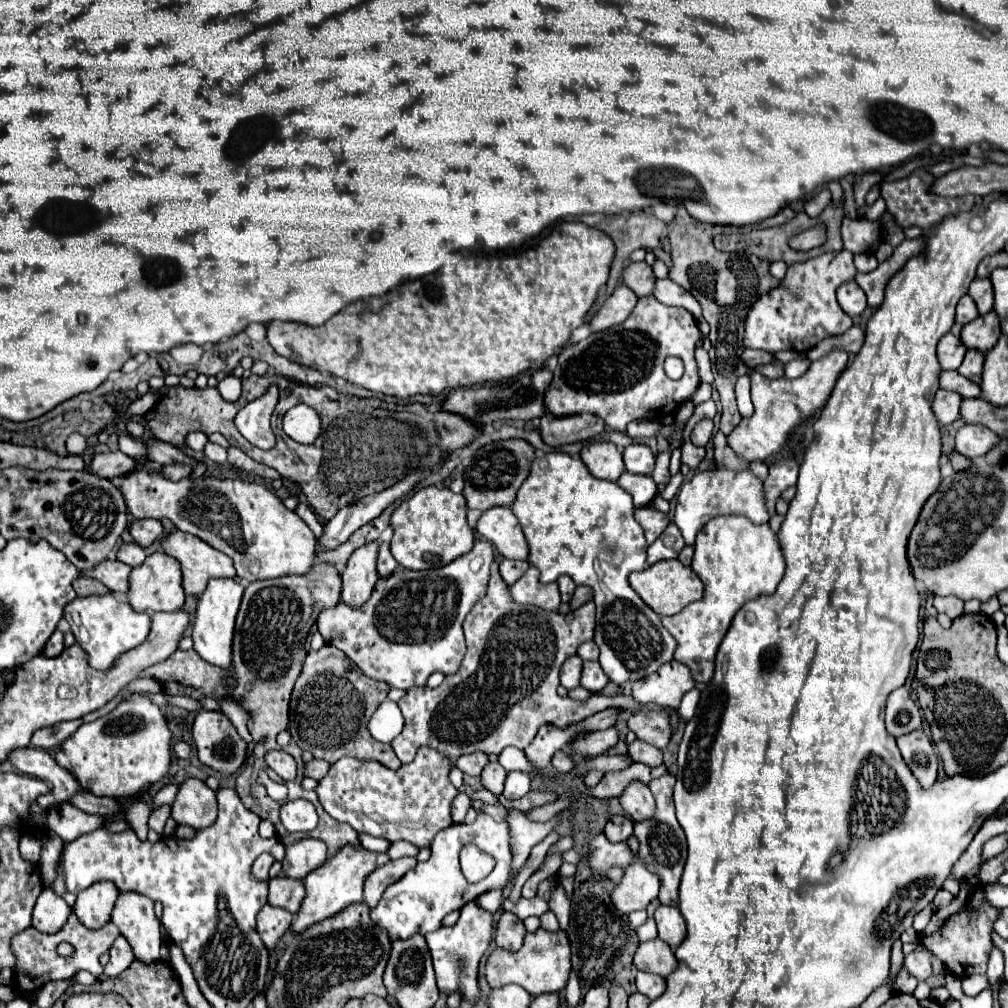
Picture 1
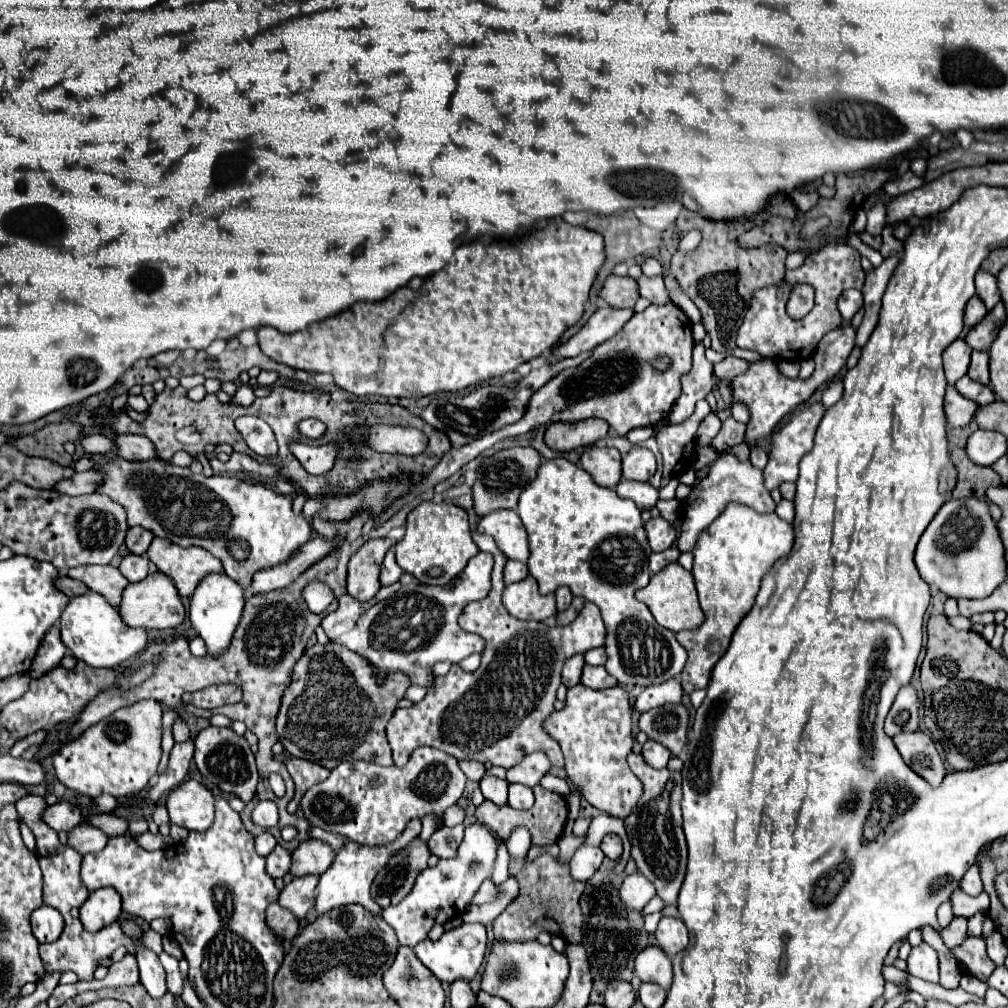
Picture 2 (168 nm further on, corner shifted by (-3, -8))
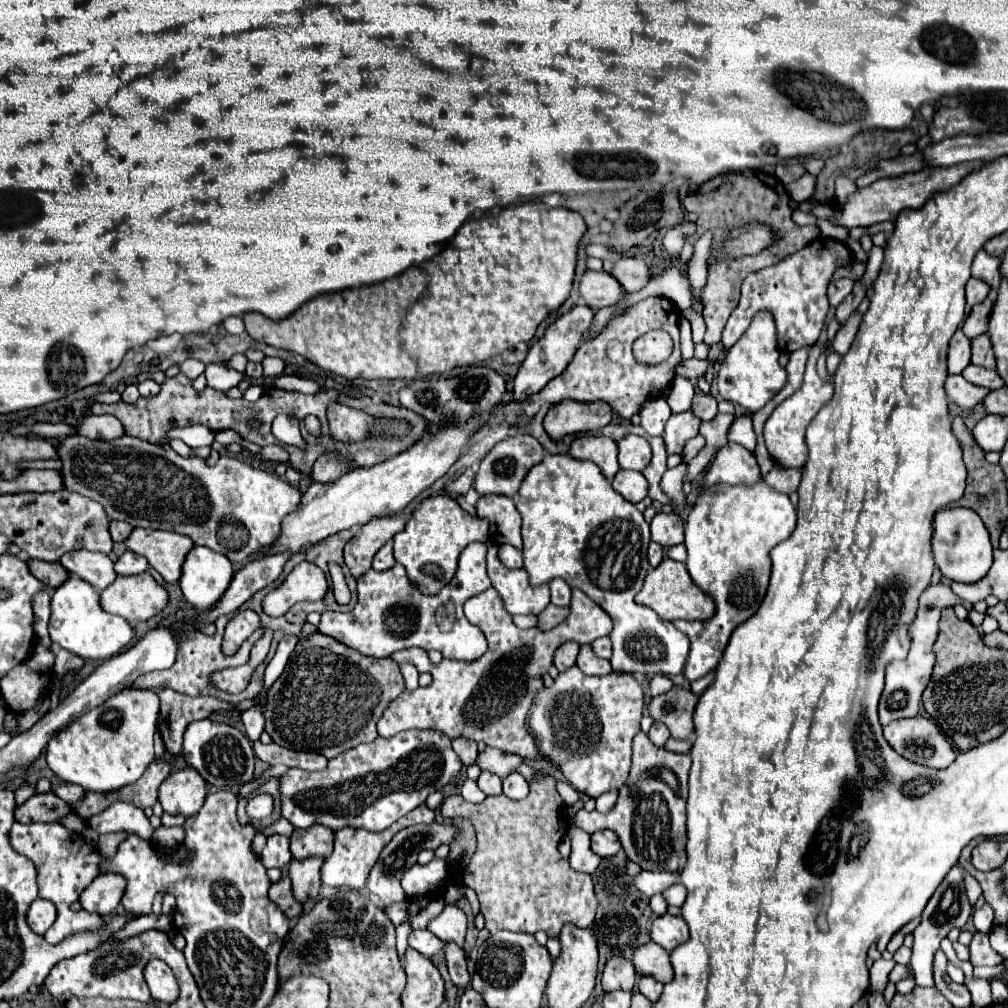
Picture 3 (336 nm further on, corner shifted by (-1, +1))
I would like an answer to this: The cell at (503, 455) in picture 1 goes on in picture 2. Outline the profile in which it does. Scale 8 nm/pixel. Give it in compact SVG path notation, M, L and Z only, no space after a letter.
M506 448L482 460L478 468L478 478L472 486L474 510L478 516L486 516L494 510L510 510L516 508L522 490L536 478L536 470L542 464L540 454L534 448Z

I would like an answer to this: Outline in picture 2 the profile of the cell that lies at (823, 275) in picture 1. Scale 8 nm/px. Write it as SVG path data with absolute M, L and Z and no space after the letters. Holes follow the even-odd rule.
M826 244L820 252L814 252L806 256L804 264L796 270L786 272L786 280L780 286L768 286L758 292L754 292L752 302L748 306L748 312L744 316L744 322L738 330L736 344L744 350L756 350L758 354L766 358L776 358L776 360L800 360L800 358L810 358L812 352L816 350L820 338L842 326L842 316L838 312L838 296L846 288L862 288L864 284L864 270L860 266L860 254L848 246L848 244ZM794 282L806 282L814 286L816 290L816 304L810 310L808 316L800 320L792 320L786 314L786 302L788 302L788 288Z

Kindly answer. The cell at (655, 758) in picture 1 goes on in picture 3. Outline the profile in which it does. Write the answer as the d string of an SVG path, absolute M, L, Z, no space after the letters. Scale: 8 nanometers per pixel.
M654 721L654 725L652 725L652 729L650 729L650 739L652 739L652 743L654 745L658 745L658 747L662 747L666 741L668 741L668 737L670 737L670 731L666 729L666 725L664 723L658 723L658 721Z

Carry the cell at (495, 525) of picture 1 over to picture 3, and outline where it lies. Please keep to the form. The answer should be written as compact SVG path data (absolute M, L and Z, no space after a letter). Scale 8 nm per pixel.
M482 495L476 503L478 517L488 519L498 533L498 539L502 543L510 543L518 549L522 549L522 537L520 537L520 513L510 497L502 495Z

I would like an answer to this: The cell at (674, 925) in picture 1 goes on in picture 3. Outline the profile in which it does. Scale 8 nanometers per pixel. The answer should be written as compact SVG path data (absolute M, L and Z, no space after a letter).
M670 913L660 915L652 923L652 941L664 947L666 951L674 951L680 943L688 939L688 925L682 917L674 917Z

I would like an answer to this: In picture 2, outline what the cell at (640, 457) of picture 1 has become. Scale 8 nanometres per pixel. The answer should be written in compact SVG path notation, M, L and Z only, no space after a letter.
M634 446L622 458L622 476L628 480L642 480L648 482L656 472L656 458L650 450Z

